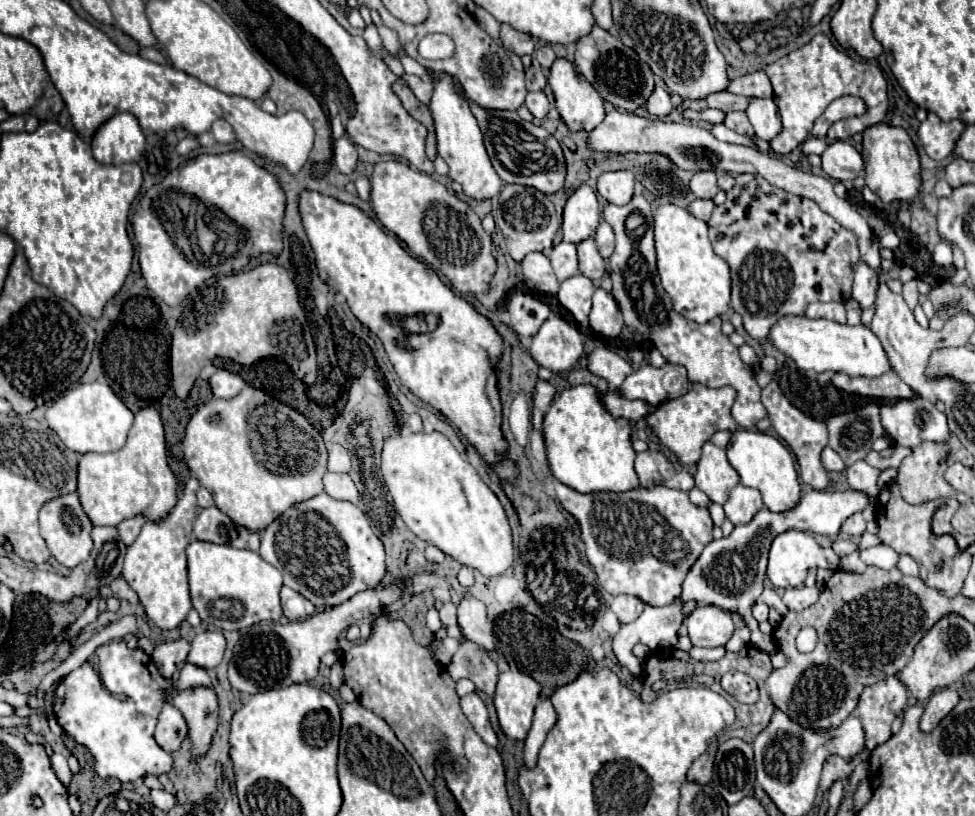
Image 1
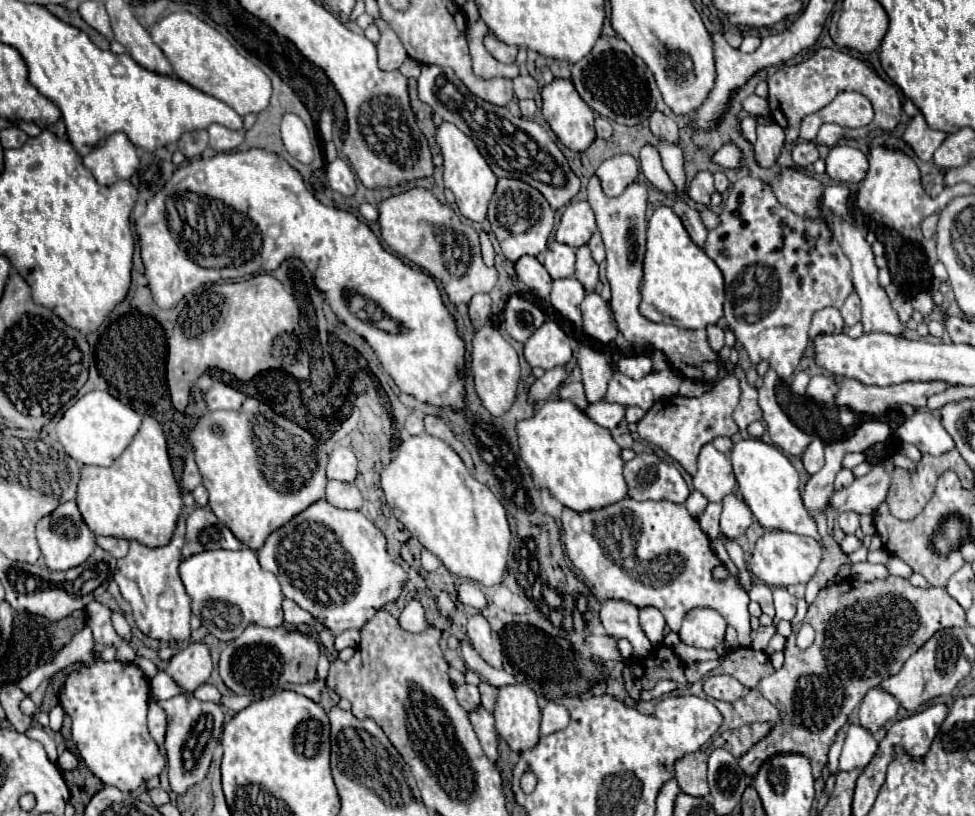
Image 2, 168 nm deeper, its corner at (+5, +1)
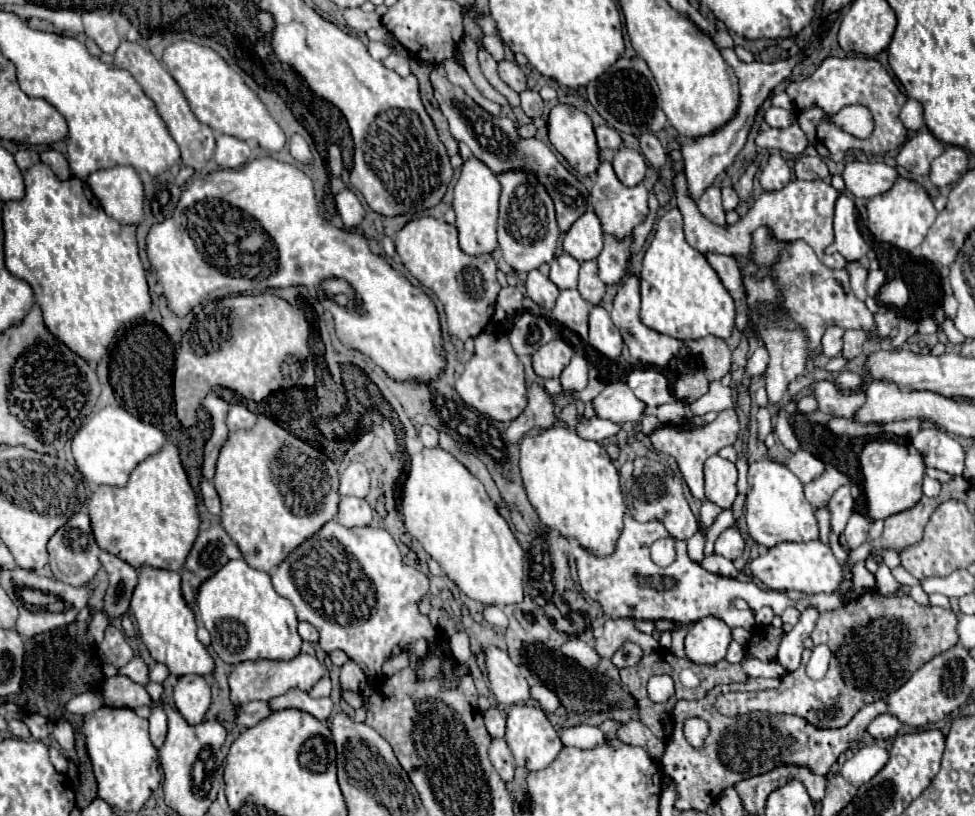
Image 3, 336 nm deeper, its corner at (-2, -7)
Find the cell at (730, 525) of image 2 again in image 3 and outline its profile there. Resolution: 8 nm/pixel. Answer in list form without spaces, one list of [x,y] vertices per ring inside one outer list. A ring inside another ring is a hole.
[[[736,526],[724,530],[718,536],[718,540],[714,544],[714,552],[722,554],[722,556],[726,556],[730,560],[738,560],[742,556],[742,552],[744,552],[744,538],[742,538],[742,534],[738,532]]]

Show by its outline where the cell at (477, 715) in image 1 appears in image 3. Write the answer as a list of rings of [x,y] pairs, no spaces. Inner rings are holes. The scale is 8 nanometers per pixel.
[[[492,738],[488,754],[490,754],[490,762],[496,768],[496,772],[500,774],[500,778],[504,782],[510,782],[514,778],[514,766],[516,764],[514,764],[514,756],[512,756],[506,740],[504,738]]]

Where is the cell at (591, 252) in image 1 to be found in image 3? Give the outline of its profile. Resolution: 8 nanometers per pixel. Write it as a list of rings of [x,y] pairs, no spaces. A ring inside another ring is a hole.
[[[596,260],[582,262],[578,290],[580,290],[582,298],[588,300],[590,304],[600,304],[600,300],[604,296],[604,290],[606,290],[606,284],[598,278],[598,264],[596,264]]]

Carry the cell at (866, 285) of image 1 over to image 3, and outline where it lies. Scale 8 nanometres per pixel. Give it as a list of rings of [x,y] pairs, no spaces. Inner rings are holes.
[[[846,330],[844,332],[844,350],[842,350],[842,356],[846,360],[858,356],[862,352],[862,344],[866,342],[866,332],[864,330]]]

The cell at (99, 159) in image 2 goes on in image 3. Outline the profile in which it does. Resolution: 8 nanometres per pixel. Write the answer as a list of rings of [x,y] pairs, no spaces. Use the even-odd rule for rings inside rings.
[[[134,166],[96,170],[88,176],[88,186],[114,220],[122,224],[138,224],[142,220],[144,190]]]

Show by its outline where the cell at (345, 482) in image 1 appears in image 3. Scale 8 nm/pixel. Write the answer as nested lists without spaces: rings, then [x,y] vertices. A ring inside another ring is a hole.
[[[340,498],[336,518],[346,528],[368,526],[372,522],[372,508],[362,498]]]

